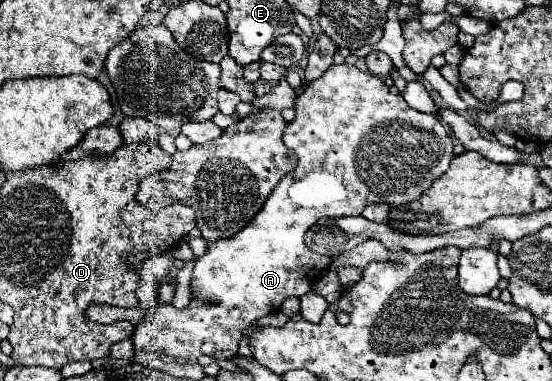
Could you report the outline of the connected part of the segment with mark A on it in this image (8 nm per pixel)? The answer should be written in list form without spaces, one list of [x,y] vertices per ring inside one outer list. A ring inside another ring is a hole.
[[[342,63],[342,65],[332,65],[328,67],[328,71],[320,77],[320,79],[314,79],[298,97],[296,97],[296,103],[294,103],[294,109],[296,109],[296,119],[292,123],[286,125],[284,129],[284,135],[282,135],[282,141],[288,149],[292,149],[296,155],[298,155],[298,165],[294,169],[294,173],[288,173],[280,183],[278,187],[268,195],[264,207],[260,209],[260,213],[252,219],[252,223],[248,223],[248,227],[244,227],[244,231],[240,231],[238,235],[234,235],[232,239],[220,239],[220,241],[214,241],[214,243],[208,243],[208,251],[196,259],[194,263],[194,273],[192,273],[192,295],[194,299],[190,301],[190,305],[186,309],[176,309],[174,305],[160,305],[160,303],[154,303],[154,313],[148,313],[148,317],[142,321],[142,325],[138,325],[134,329],[134,335],[132,335],[132,343],[136,349],[146,349],[150,353],[164,353],[164,355],[170,355],[170,357],[182,357],[182,359],[198,359],[202,355],[210,355],[210,357],[216,357],[216,359],[232,359],[236,353],[238,353],[238,341],[242,339],[244,331],[248,329],[248,325],[256,323],[258,319],[262,319],[264,315],[268,313],[274,313],[280,309],[280,305],[284,303],[284,299],[288,297],[302,297],[306,295],[314,281],[328,269],[328,263],[330,263],[330,257],[324,257],[324,255],[318,255],[318,253],[312,253],[306,243],[304,243],[304,235],[306,231],[322,217],[356,217],[356,215],[362,215],[362,209],[370,203],[388,203],[392,207],[400,207],[400,205],[406,205],[406,203],[412,203],[412,199],[418,199],[428,187],[432,187],[432,183],[436,179],[440,179],[440,175],[444,175],[448,171],[448,165],[450,161],[454,159],[454,141],[450,135],[446,135],[446,129],[442,125],[442,121],[432,115],[432,113],[420,113],[416,109],[412,109],[404,97],[400,95],[394,95],[388,91],[388,85],[378,79],[376,75],[372,73],[366,73],[366,71],[360,71],[358,67],[354,65],[348,65],[348,63]]]

